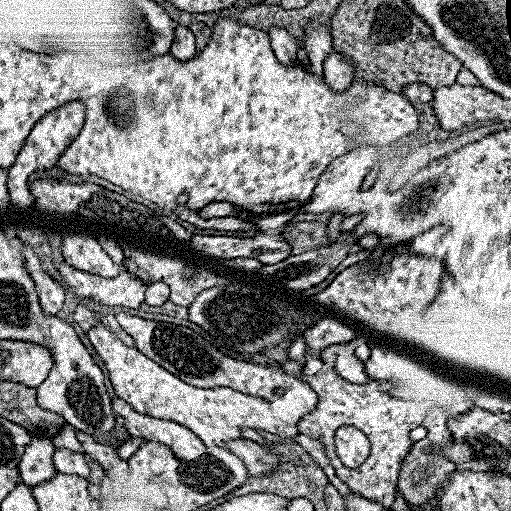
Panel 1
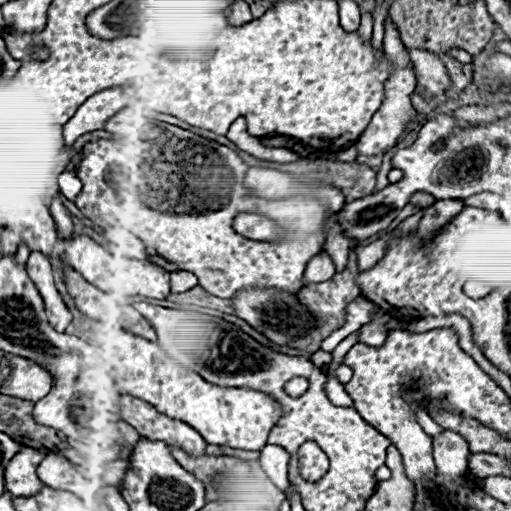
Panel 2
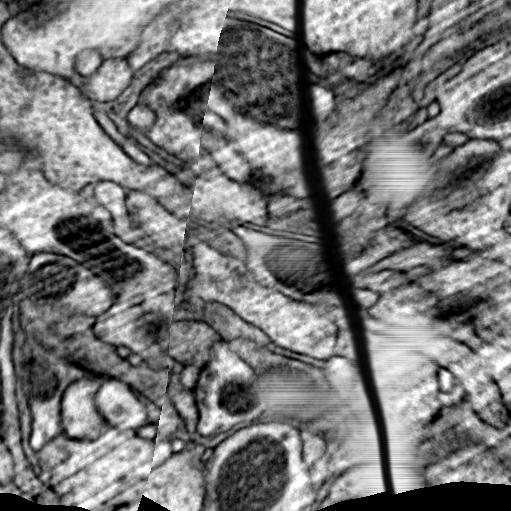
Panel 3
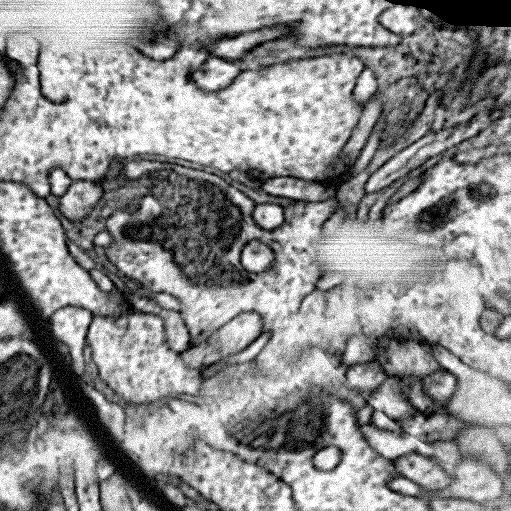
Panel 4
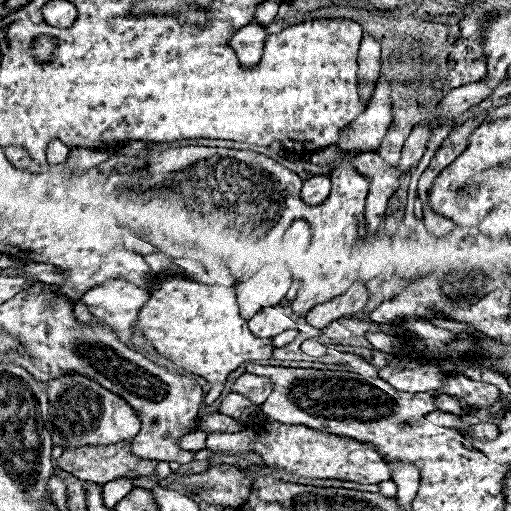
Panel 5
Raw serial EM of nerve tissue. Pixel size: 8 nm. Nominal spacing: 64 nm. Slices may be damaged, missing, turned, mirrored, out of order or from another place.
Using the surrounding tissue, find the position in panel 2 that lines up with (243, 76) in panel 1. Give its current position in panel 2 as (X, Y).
(304, 36)

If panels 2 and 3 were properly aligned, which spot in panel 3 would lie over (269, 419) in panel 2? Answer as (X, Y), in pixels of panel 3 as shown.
(336, 331)

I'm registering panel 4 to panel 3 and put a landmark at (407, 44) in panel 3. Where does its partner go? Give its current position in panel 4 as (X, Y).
(352, 170)

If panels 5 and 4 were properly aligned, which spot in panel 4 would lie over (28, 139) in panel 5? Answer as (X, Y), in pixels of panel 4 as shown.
(32, 171)

